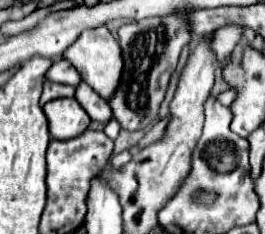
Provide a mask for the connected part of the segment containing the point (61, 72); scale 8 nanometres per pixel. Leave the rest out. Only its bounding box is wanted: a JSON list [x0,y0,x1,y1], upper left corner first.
[47,61,81,87]

